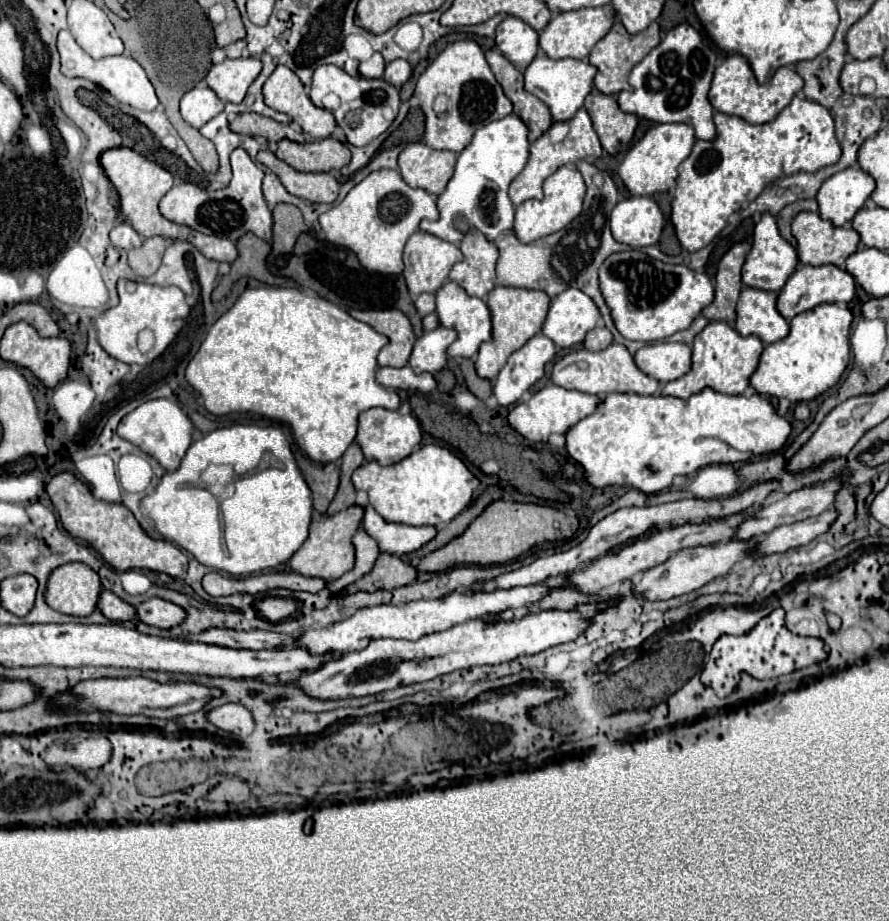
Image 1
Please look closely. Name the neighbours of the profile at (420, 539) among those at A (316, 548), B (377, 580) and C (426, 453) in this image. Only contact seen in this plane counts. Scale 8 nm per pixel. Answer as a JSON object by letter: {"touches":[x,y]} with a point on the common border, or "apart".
{"A":{"touches":[363,516]},"B":{"touches":[393,554]},"C":{"touches":[398,522]}}

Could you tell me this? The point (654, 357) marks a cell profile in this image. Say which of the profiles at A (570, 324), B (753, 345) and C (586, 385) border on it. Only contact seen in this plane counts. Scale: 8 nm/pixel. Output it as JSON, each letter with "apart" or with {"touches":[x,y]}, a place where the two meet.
{"A":"apart","B":{"touches":[683,374]},"C":{"touches":[644,372]}}

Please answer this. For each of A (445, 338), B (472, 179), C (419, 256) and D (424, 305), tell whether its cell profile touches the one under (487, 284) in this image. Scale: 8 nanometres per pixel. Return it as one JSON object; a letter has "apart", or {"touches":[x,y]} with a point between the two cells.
{"A":"apart","B":{"touches":[482,233]},"C":{"touches":[457,262]},"D":"apart"}

